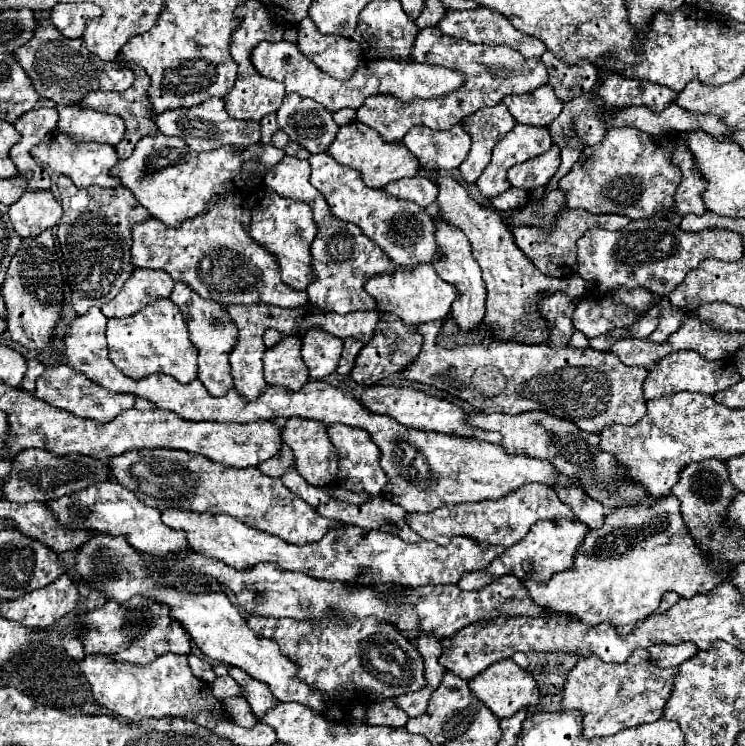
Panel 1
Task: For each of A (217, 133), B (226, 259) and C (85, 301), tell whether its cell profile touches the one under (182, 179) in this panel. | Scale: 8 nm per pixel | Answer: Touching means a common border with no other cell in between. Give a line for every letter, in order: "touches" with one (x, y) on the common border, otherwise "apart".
A: touches (210, 149)
B: touches (190, 217)
C: touches (130, 190)

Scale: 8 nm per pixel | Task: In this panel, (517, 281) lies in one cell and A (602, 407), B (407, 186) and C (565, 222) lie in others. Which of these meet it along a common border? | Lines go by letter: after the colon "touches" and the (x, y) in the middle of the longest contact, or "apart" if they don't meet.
A: touches (518, 341)
B: touches (437, 189)
C: touches (533, 262)

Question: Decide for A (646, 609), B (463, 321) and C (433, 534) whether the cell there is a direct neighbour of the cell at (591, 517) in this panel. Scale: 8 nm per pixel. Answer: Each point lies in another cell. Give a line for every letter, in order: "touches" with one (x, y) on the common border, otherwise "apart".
A: touches (603, 522)
B: apart
C: touches (563, 502)

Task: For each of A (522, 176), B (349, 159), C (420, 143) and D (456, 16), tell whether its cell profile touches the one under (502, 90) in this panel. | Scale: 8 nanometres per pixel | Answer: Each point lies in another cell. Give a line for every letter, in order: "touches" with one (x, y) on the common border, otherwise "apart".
A: apart
B: touches (378, 132)
C: touches (430, 128)
D: touches (486, 44)

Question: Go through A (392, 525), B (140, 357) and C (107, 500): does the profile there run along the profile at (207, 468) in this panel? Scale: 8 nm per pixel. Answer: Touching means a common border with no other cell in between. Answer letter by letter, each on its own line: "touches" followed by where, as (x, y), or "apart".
A: touches (328, 517)
B: apart
C: touches (136, 495)

